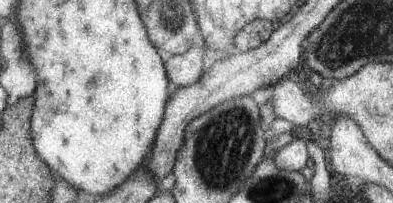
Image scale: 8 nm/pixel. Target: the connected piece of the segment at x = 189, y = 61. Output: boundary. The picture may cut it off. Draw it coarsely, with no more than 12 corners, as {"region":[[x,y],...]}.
{"region":[[198,42],[163,63],[168,81],[178,87],[202,75],[205,48]]}

